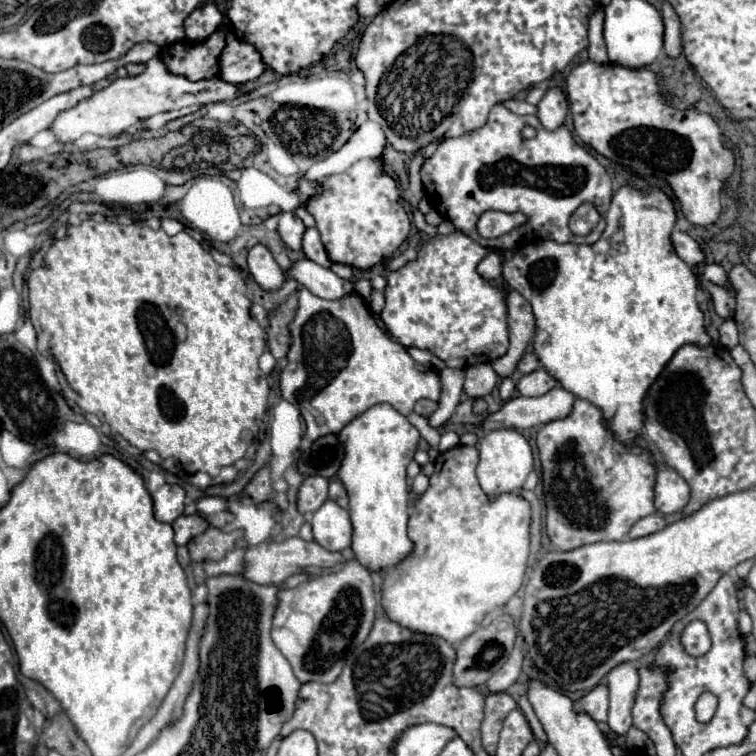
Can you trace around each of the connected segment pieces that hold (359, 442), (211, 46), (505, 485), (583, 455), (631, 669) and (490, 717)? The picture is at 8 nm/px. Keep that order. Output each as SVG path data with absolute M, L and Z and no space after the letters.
M391 404L369 408L339 432L339 440L345 446L345 460L337 476L349 494L353 524L351 550L355 560L369 568L369 572L383 572L413 554L413 542L407 536L409 488L405 470L413 460L419 438L417 428Z
M217 30L203 42L181 40L163 50L163 60L173 74L183 74L189 80L213 78L219 74L217 58L225 46L223 30Z
M501 428L487 432L479 442L479 466L477 466L477 478L481 488L489 494L489 498L495 498L505 492L515 492L523 488L525 478L533 470L533 454L529 442L523 438L521 432L513 428Z
M577 398L573 412L561 420L547 422L537 432L537 446L543 466L543 492L547 504L547 536L553 546L561 552L579 548L591 542L615 542L623 540L631 526L655 512L653 506L653 484L655 466L649 462L649 452L635 456L621 442L617 442L597 406Z
M633 662L619 664L607 674L609 686L609 728L623 736L631 728L631 706L639 688L639 672Z
M507 692L487 694L487 698L485 698L485 720L481 724L481 734L483 734L483 746L489 754L493 754L493 748L497 748L499 732L503 728L503 720L515 708L517 708L517 702Z

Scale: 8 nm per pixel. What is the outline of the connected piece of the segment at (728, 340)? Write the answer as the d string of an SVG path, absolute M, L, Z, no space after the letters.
M725 320L723 324L721 324L721 328L719 328L719 342L721 342L721 346L725 346L725 348L733 348L733 346L737 346L737 326L735 326L735 322L733 320Z

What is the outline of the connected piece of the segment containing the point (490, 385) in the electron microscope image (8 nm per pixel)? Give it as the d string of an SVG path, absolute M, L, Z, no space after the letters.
M489 362L473 364L465 372L467 372L467 376L465 376L463 390L471 398L483 398L483 396L491 394L491 390L497 386L499 376Z

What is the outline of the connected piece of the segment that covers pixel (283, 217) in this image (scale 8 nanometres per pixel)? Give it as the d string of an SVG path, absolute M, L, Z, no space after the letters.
M281 212L279 214L279 236L291 250L301 250L301 236L305 232L305 226L301 218L297 218L293 212Z

